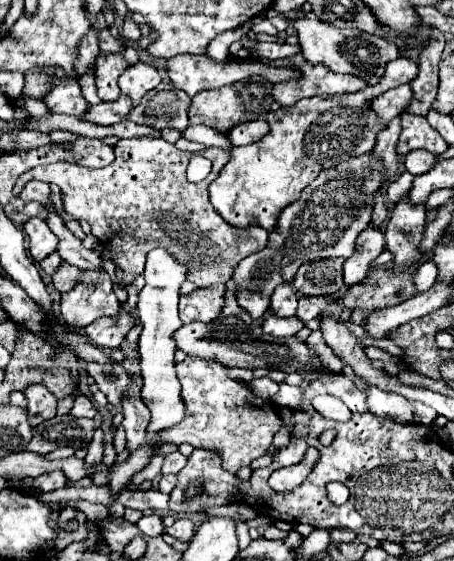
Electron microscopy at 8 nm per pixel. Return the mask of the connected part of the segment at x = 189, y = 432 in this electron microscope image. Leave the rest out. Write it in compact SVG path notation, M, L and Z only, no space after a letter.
M185 358L175 366L177 378L181 382L181 398L185 398L185 420L169 430L161 430L161 442L181 444L189 442L195 448L217 450L223 460L223 468L231 474L237 474L239 468L249 466L251 460L267 454L271 448L273 436L279 432L281 418L273 404L261 406L261 398L249 390L249 386L241 380L233 380L227 376L227 368L213 360L203 358Z

